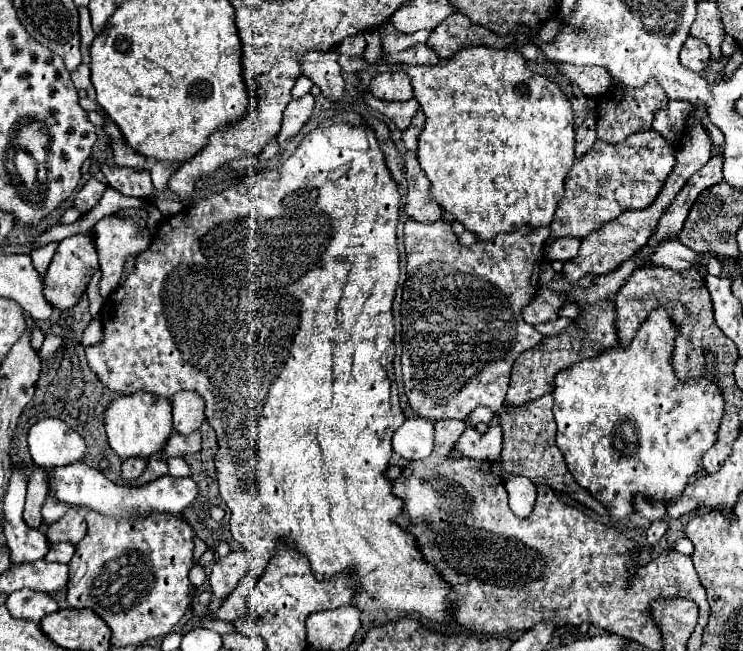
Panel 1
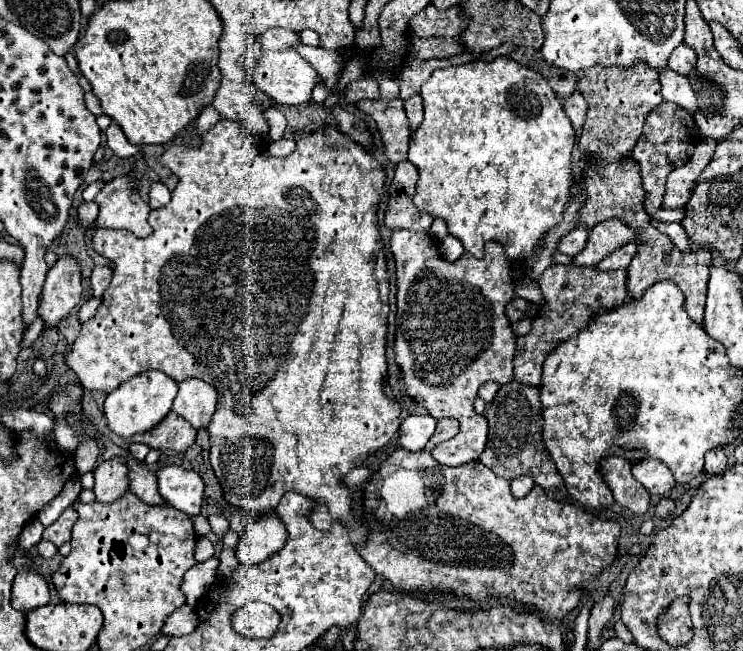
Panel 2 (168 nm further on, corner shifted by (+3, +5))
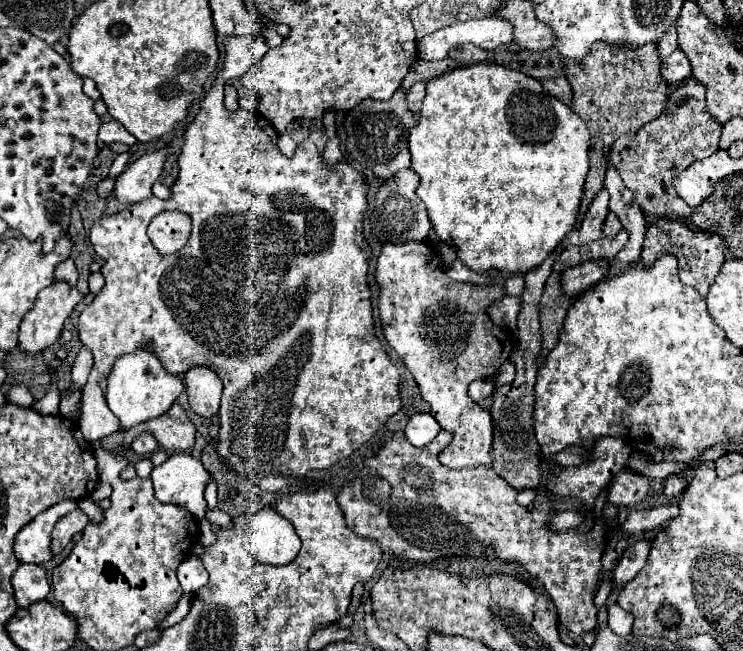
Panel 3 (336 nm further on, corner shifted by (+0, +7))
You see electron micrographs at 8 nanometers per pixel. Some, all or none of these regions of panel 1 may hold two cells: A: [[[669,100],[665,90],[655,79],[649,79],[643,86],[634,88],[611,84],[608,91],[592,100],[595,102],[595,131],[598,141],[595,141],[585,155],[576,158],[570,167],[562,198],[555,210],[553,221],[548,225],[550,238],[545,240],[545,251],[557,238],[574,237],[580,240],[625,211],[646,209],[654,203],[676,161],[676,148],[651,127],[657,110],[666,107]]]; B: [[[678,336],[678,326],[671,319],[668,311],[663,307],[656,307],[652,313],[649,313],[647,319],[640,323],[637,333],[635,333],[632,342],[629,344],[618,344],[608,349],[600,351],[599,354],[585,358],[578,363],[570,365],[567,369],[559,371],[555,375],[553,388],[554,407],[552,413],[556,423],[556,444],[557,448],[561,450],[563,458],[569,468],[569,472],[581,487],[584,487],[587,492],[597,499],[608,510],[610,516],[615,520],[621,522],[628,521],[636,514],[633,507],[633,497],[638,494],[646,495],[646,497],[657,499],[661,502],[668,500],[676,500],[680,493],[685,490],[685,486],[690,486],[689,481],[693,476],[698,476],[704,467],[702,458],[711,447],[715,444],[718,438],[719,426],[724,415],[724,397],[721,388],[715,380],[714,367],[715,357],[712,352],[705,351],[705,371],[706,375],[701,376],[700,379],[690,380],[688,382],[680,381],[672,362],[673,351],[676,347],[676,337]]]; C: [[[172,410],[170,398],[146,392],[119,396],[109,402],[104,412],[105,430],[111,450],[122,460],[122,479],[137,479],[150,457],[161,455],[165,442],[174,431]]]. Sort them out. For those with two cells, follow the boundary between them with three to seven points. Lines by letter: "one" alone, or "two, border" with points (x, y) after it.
A: two, border (651, 130), (638, 130), (621, 142), (612, 143), (598, 140)
B: one
C: two, border (149, 458), (129, 456), (122, 460)

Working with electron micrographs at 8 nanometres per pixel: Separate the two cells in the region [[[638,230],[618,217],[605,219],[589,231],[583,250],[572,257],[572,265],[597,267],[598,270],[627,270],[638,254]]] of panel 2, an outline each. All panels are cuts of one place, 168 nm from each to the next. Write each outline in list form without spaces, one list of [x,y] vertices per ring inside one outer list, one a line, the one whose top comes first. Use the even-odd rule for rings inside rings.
[[[618,217],[605,219],[589,231],[583,250],[572,257],[572,265],[597,267],[611,252],[637,241],[638,230]]]
[[[632,241],[628,244],[618,248],[618,250],[611,252],[610,255],[602,259],[598,263],[598,270],[627,270],[630,263],[634,259],[634,256],[638,254],[639,242]]]

